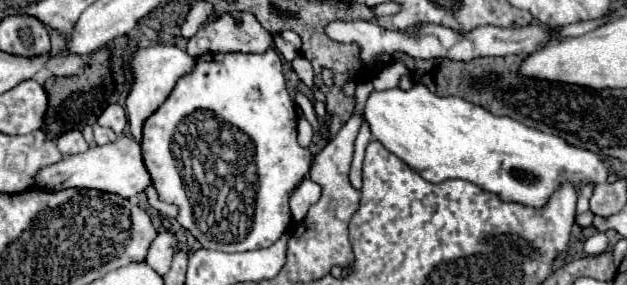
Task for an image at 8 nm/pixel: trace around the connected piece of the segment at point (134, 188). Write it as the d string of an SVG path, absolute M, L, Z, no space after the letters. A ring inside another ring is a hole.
M120 136L116 142L110 142L106 146L92 146L88 152L64 156L60 162L52 164L50 168L42 168L42 172L34 176L32 188L46 188L48 192L60 192L66 188L90 188L90 190L118 194L122 198L132 198L144 192L148 184L152 182L142 162L140 144L134 138Z

